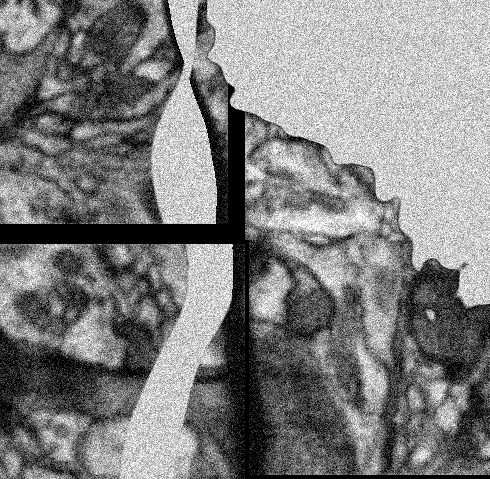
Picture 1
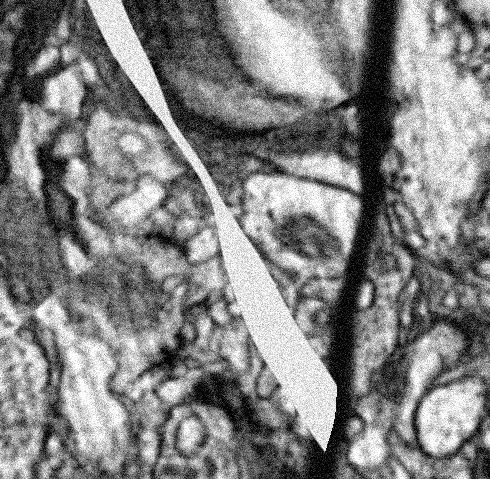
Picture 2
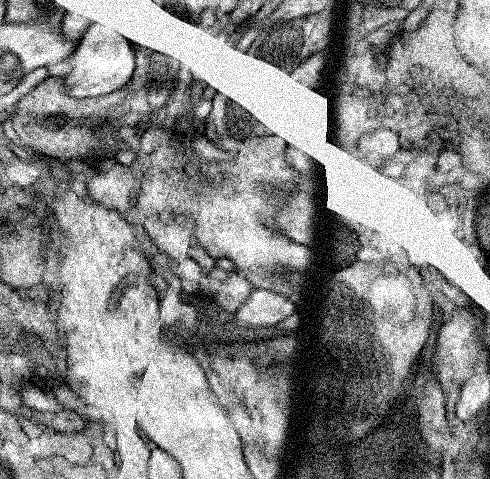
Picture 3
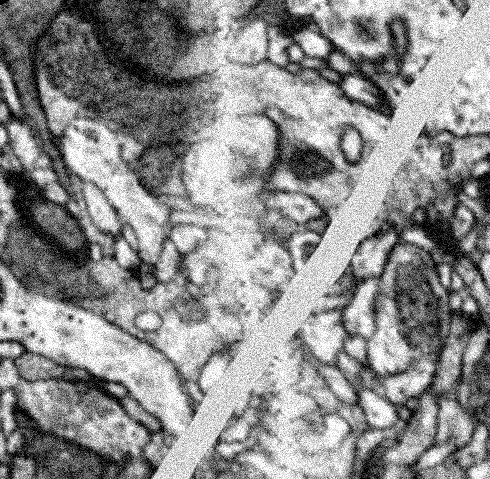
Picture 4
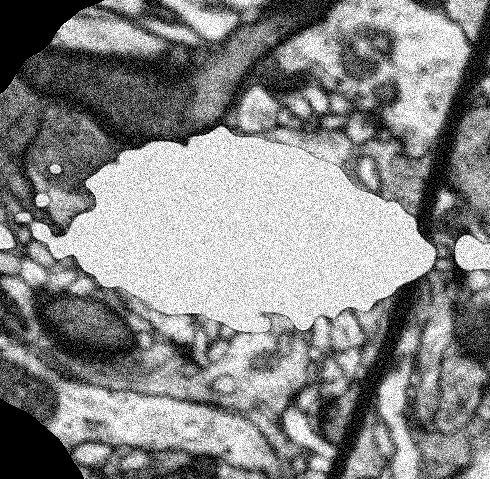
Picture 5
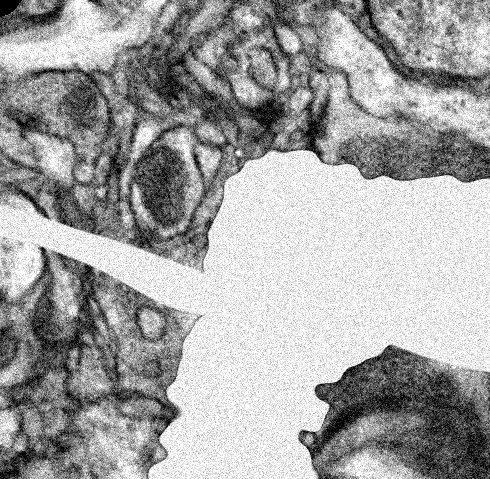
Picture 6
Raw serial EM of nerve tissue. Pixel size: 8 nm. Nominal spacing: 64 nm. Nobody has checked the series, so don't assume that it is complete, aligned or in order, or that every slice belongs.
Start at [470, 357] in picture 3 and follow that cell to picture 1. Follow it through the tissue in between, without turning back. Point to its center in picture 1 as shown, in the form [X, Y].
[414, 394]

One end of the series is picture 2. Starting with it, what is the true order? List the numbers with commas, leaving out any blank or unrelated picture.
2, 6, 3, 4, 5, 1

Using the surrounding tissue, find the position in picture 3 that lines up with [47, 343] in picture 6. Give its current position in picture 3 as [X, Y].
[87, 143]

